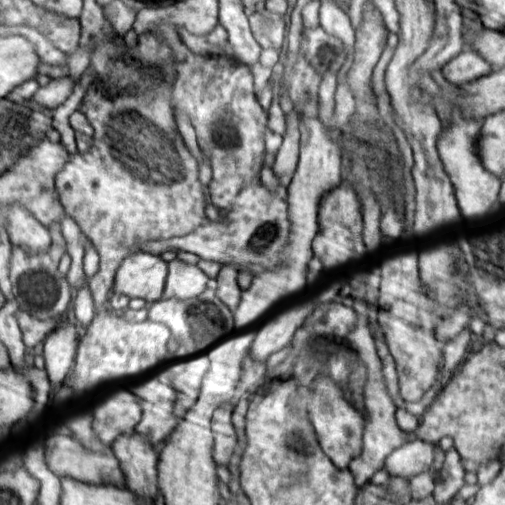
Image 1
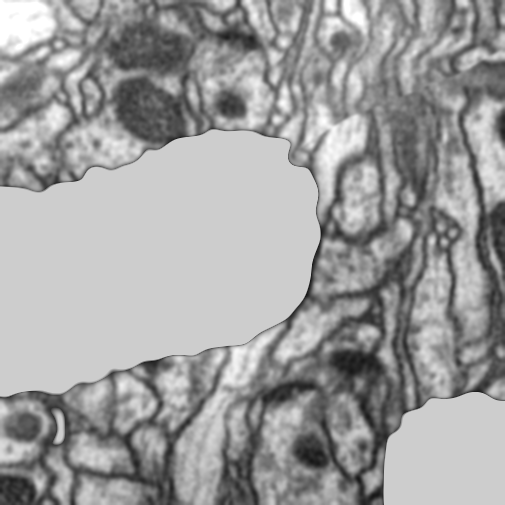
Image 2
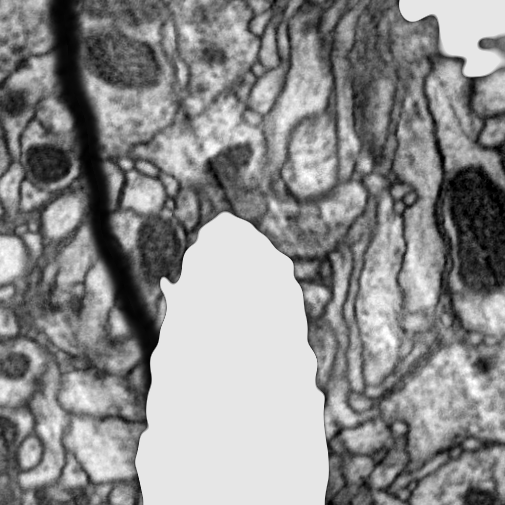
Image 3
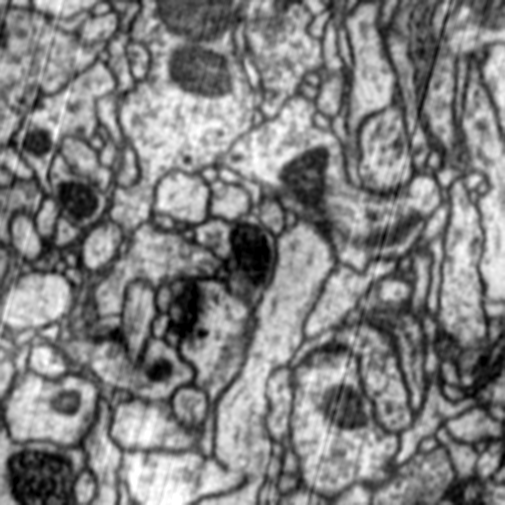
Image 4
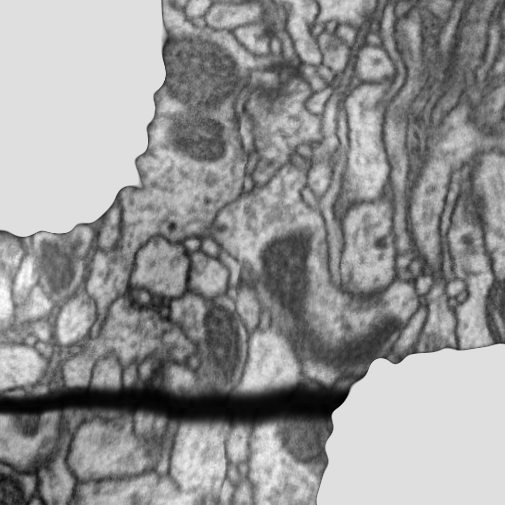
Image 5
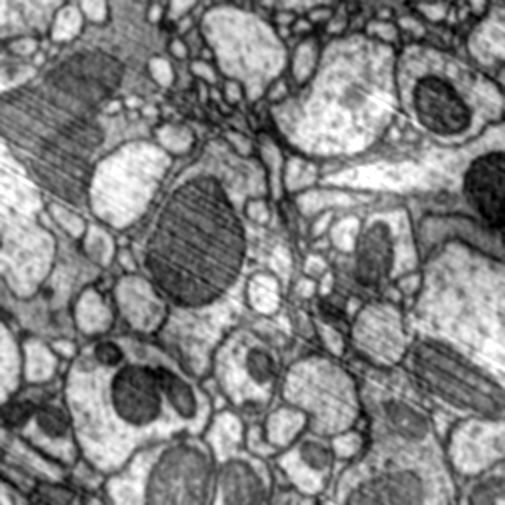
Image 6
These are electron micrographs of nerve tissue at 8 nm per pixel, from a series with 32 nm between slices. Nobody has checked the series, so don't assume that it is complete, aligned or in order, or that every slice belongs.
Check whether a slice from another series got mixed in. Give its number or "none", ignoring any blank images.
6

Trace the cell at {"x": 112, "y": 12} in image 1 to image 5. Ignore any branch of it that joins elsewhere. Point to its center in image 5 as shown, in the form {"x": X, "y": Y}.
{"x": 200, "y": 3}

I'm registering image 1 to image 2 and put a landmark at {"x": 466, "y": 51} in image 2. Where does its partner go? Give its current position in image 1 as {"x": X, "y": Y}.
{"x": 455, "y": 58}

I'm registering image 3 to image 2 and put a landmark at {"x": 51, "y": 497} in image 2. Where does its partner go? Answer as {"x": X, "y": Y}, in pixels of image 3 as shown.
{"x": 37, "y": 436}

